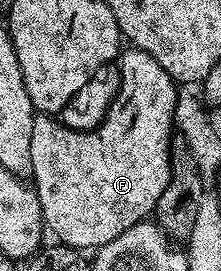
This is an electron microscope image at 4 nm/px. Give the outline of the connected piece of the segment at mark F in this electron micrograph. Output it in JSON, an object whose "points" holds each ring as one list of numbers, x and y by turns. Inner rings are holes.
{"points":[[126,49,120,55,120,74,121,87,118,95,112,100,107,110,106,118,93,131,74,131,68,128,57,118,51,117,45,113,35,114,32,121,32,165,30,166,30,175,32,176,32,186,38,192,40,209,42,210,42,221,47,232,55,235,59,244,73,247,83,253,91,249,97,249,108,245,108,241,116,241,120,233,132,229,132,225,149,220,158,210,160,193,164,193,164,188,168,185,170,176,170,140,175,134,174,110,178,104,178,87,174,78,164,69,160,69,157,61,148,53,137,49]]}

